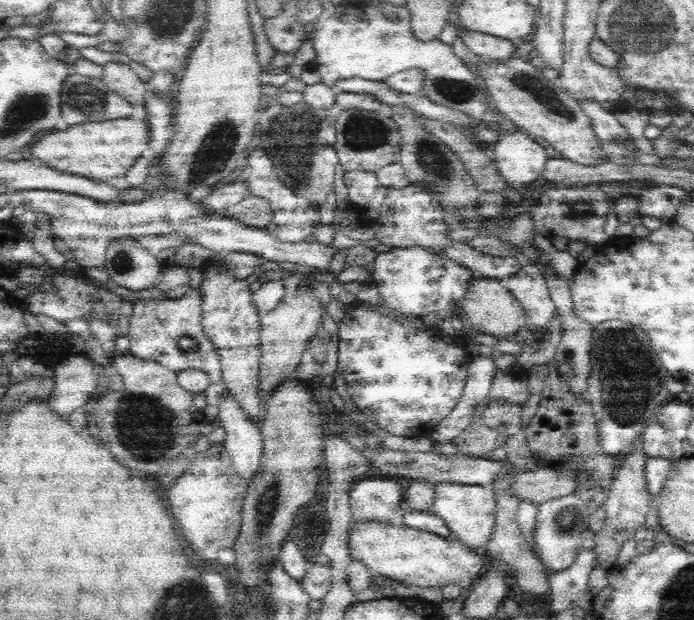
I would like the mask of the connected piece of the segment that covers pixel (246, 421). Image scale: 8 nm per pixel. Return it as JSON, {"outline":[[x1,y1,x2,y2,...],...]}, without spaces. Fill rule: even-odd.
{"outline":[[229,392,218,407,217,416,226,432,224,445,233,462,233,469,250,483,258,474,263,452,261,427,252,422]]}

